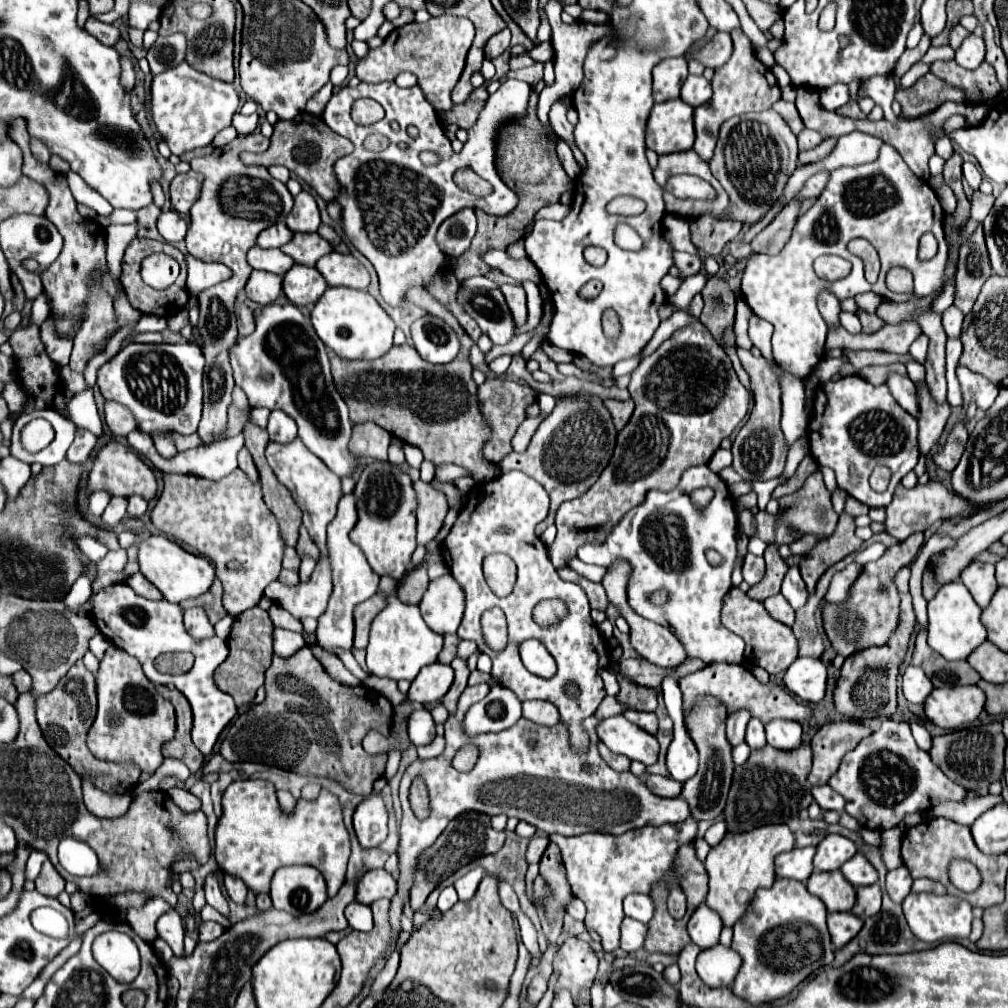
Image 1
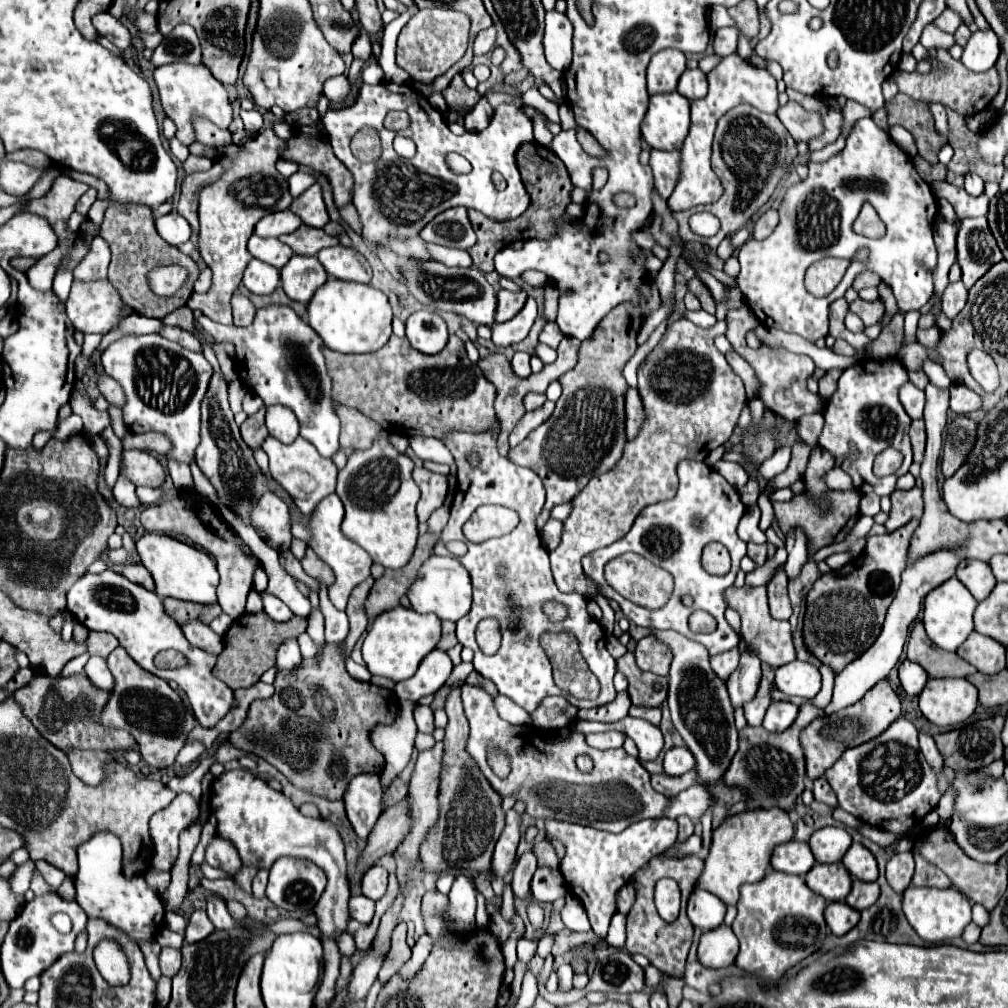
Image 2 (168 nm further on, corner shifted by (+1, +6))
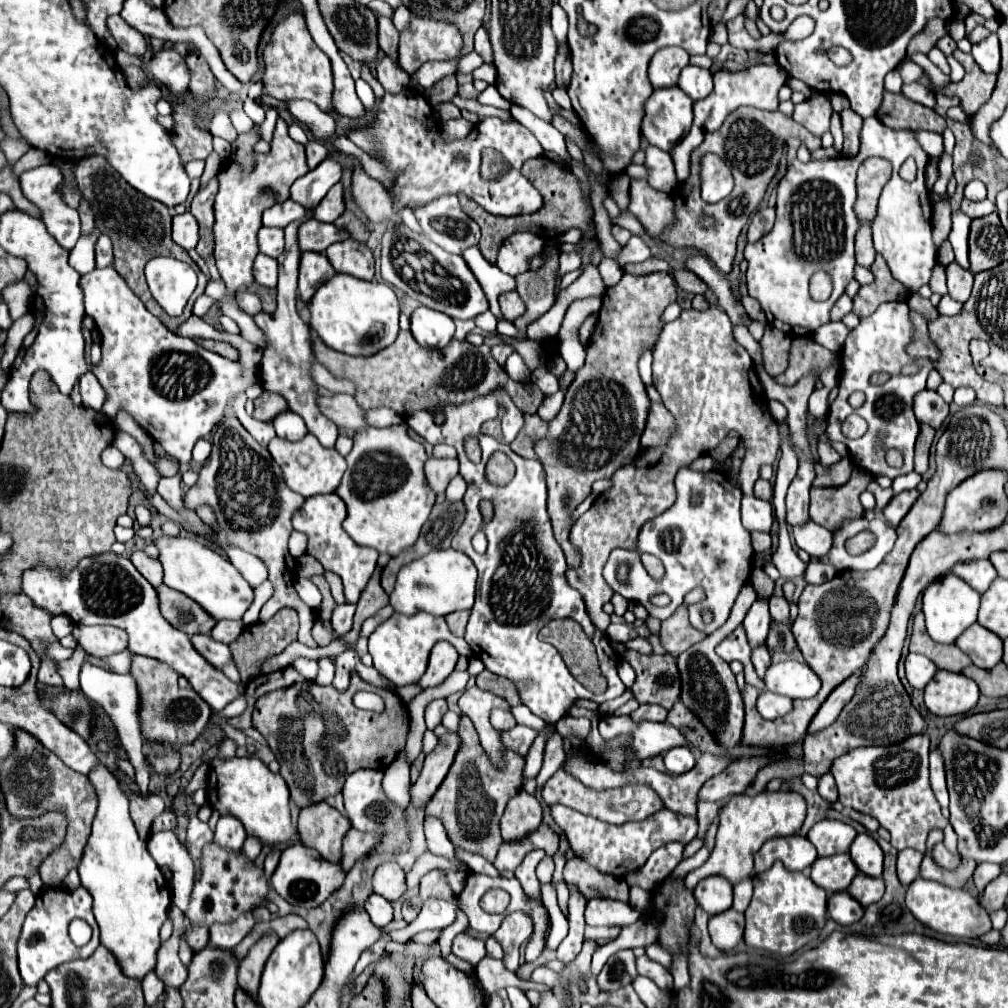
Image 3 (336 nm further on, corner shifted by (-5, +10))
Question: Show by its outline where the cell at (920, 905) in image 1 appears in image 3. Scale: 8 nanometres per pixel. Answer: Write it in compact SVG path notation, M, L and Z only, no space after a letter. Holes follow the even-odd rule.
M917 878L909 884L907 896L905 896L907 908L911 914L931 930L939 934L949 934L957 938L981 938L983 934L991 932L991 920L989 914L979 906L975 896L971 896L967 890L955 890L949 886L943 886L939 882Z

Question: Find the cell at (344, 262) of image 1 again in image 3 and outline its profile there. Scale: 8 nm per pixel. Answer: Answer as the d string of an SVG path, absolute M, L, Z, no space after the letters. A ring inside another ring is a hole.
M349 238L349 240L337 242L335 246L329 246L325 254L337 272L351 274L361 280L373 280L373 274L375 274L373 254L363 242Z

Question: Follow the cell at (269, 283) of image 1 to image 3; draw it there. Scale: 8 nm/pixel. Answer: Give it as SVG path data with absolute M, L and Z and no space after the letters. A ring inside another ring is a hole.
M257 254L255 264L253 264L253 276L255 276L255 282L259 282L261 286L275 288L277 286L277 260L265 254Z

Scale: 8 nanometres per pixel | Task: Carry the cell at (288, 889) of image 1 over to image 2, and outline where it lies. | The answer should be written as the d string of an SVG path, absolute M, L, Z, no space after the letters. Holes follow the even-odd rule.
M279 858L269 870L267 898L283 910L311 912L327 886L325 872L309 860Z

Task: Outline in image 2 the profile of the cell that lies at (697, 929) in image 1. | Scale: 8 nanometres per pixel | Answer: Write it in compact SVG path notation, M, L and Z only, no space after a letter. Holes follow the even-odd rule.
M695 888L687 904L687 916L693 926L701 928L703 932L709 932L723 924L725 904L707 890Z

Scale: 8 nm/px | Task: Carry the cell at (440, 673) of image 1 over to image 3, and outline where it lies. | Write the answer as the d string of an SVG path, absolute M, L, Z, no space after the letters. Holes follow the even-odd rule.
M441 640L433 646L431 650L431 658L429 658L429 666L427 672L423 674L423 678L419 680L421 688L431 688L431 686L439 686L453 670L457 664L457 650L455 646L451 646L449 642Z

